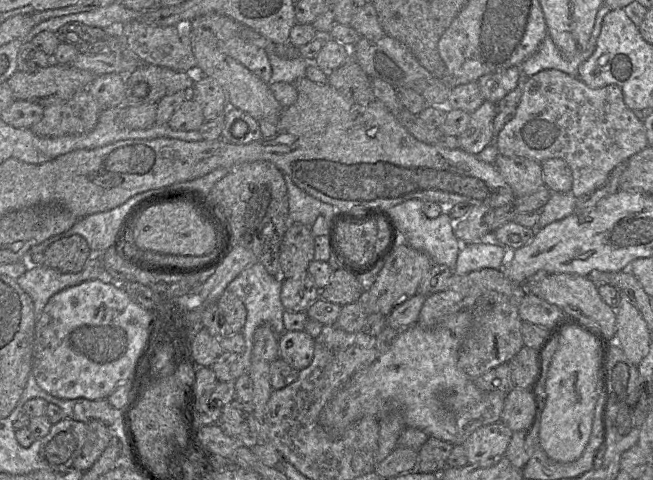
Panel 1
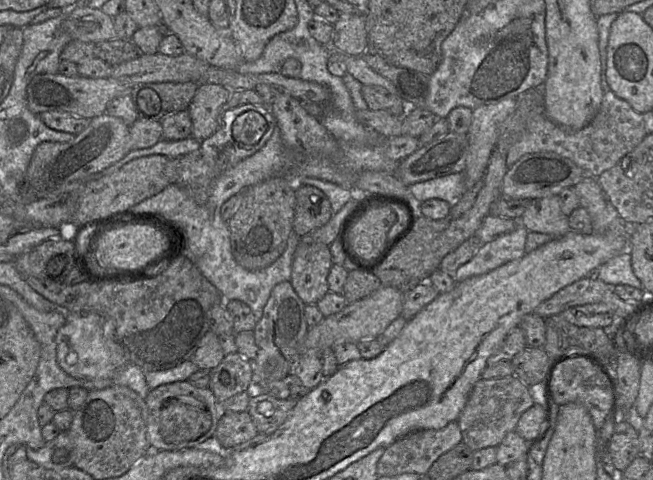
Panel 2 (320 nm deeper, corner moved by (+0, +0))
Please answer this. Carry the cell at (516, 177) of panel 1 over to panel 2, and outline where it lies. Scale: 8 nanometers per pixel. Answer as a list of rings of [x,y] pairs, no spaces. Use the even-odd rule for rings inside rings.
[[[558,195],[530,200],[529,206],[519,219],[528,231],[549,234],[560,238],[570,232],[568,216],[560,207]]]

